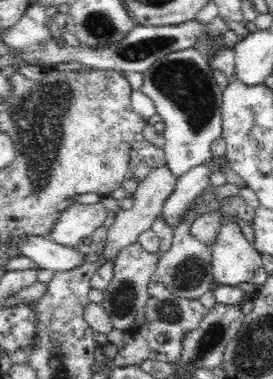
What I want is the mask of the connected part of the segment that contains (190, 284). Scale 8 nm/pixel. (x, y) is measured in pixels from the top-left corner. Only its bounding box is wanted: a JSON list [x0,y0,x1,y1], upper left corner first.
[156,185,215,299]

